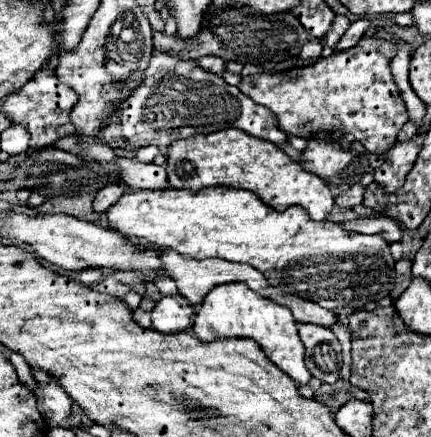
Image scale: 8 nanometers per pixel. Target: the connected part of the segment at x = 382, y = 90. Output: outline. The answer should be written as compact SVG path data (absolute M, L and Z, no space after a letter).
M369 37L361 39L347 51L321 57L307 67L243 77L239 89L255 103L273 111L277 115L279 129L289 135L339 141L345 133L353 133L369 153L383 155L393 147L401 127L409 121L389 69L393 55L395 45L391 41Z

